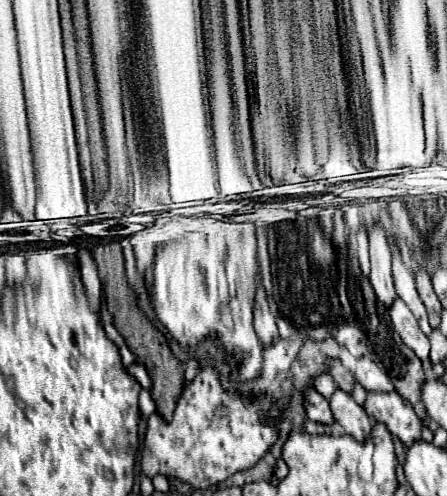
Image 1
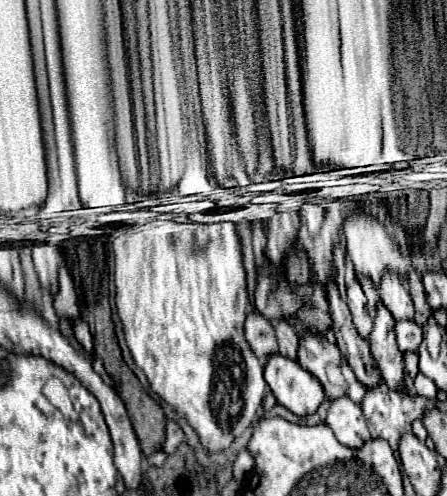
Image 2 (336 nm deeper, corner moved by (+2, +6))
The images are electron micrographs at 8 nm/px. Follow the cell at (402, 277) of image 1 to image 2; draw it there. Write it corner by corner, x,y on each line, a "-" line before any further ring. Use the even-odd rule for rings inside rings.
390,270
384,272
378,292
380,292
384,306
392,312
396,320
414,318
414,302
410,298
410,288
396,272
390,272

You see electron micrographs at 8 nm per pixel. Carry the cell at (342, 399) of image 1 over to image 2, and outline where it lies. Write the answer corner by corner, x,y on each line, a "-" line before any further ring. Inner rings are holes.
340,396
338,400
330,402
326,424
332,428
338,442
348,448
360,448
366,440
370,440
362,408
354,404
348,396

